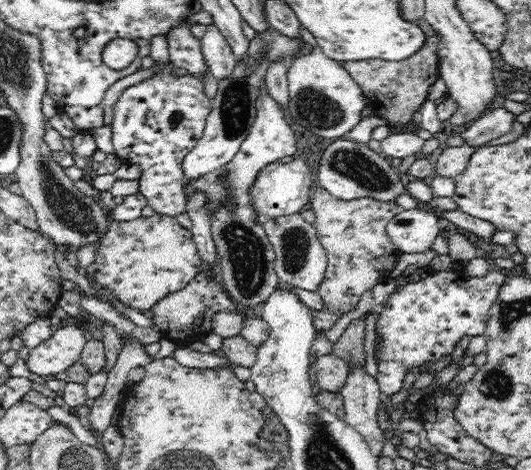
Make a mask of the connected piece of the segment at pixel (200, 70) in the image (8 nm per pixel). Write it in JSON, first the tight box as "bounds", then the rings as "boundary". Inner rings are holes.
{"bounds":[164,19,209,77],"boundary":[[[183,19],[180,24],[172,26],[164,37],[172,65],[175,68],[186,68],[191,76],[201,77],[209,68],[199,38],[190,31],[191,26],[188,19]]]}

